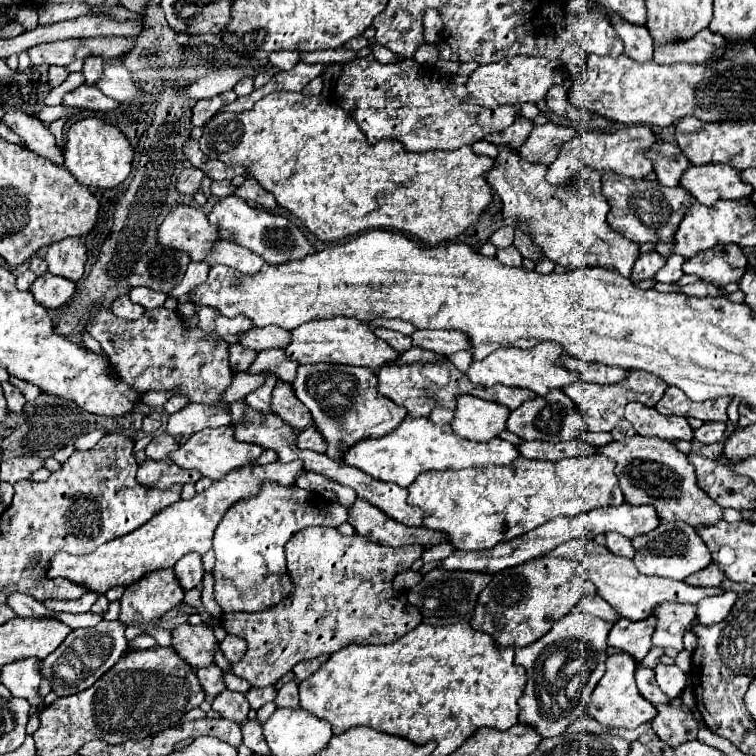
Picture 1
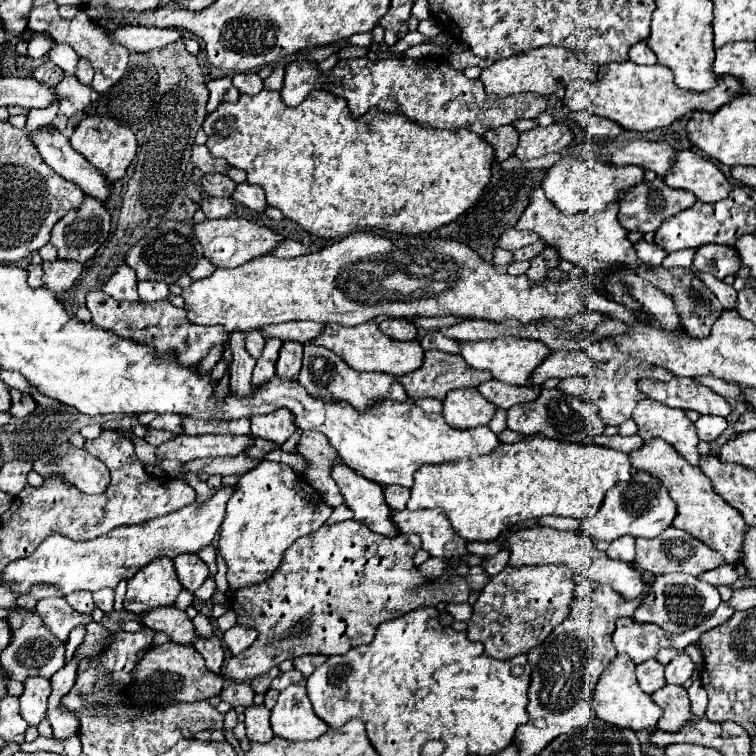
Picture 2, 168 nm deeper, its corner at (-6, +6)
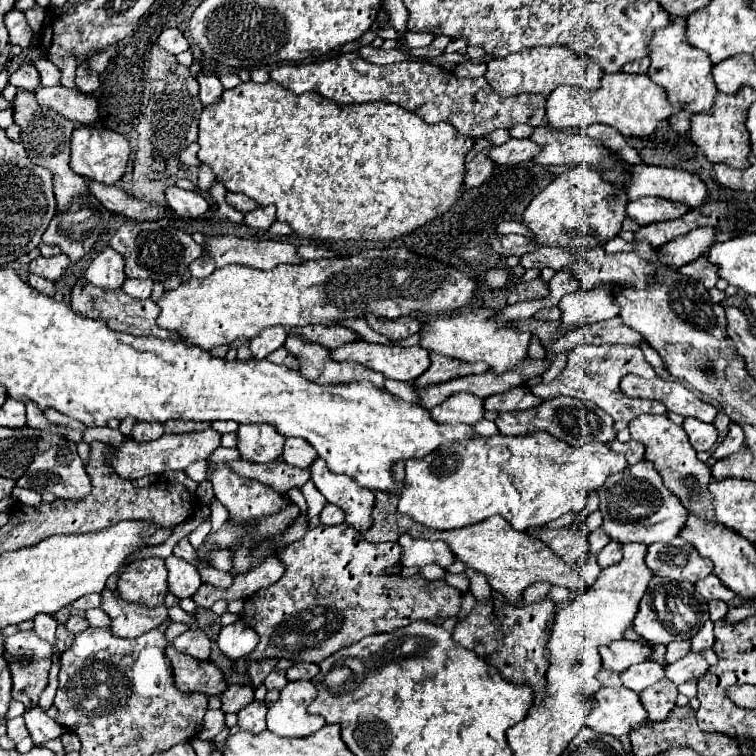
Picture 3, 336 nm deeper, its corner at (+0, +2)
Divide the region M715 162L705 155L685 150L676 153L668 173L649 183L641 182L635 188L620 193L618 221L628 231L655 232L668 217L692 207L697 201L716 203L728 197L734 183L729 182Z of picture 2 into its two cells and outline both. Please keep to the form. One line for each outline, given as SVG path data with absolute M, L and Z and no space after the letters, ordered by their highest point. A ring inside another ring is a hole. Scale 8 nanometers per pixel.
M685 150L676 153L673 158L672 165L668 173L665 173L661 181L672 187L672 189L679 189L694 193L696 200L701 203L716 203L728 197L732 191L734 183L729 182L724 173L720 171L715 162L705 155L696 154L695 152Z
M657 177L649 183L641 182L635 188L626 189L620 193L617 203L619 204L618 221L628 231L640 231L640 233L655 232L668 217L674 217L681 211L692 207L696 203L694 193L689 191L672 189Z

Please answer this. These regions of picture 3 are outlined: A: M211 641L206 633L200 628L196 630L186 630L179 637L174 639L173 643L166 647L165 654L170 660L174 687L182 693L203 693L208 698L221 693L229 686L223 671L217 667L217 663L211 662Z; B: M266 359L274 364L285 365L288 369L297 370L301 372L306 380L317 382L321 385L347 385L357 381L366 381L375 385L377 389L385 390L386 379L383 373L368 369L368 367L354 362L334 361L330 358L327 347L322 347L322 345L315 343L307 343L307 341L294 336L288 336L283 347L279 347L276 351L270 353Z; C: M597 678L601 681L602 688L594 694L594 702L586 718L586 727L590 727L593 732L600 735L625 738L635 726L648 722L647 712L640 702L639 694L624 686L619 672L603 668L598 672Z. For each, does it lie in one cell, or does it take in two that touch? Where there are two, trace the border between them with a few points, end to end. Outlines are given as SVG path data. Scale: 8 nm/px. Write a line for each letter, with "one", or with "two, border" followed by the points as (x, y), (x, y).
A: two, border (171, 643), (180, 652), (200, 660), (210, 661)
B: two, border (283, 345), (297, 361), (298, 369)
C: one

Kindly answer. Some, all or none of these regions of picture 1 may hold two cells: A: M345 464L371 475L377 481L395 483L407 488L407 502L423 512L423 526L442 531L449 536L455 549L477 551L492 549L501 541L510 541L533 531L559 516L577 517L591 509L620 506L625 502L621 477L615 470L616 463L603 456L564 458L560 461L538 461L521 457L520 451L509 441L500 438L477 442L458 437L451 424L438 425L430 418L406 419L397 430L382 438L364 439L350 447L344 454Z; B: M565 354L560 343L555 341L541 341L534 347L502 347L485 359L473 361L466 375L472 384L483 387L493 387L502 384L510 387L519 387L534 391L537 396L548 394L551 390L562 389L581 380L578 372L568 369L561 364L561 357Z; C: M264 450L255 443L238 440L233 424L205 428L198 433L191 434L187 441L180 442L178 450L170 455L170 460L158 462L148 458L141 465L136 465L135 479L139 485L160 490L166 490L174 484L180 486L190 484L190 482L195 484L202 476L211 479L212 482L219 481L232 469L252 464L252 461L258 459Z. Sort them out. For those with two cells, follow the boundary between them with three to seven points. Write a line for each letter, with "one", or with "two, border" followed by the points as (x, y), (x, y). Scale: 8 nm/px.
A: two, border (520, 456), (505, 466), (487, 464), (455, 470), (427, 470), (407, 488)
B: one
C: two, border (170, 460), (183, 468), (195, 469), (202, 475)

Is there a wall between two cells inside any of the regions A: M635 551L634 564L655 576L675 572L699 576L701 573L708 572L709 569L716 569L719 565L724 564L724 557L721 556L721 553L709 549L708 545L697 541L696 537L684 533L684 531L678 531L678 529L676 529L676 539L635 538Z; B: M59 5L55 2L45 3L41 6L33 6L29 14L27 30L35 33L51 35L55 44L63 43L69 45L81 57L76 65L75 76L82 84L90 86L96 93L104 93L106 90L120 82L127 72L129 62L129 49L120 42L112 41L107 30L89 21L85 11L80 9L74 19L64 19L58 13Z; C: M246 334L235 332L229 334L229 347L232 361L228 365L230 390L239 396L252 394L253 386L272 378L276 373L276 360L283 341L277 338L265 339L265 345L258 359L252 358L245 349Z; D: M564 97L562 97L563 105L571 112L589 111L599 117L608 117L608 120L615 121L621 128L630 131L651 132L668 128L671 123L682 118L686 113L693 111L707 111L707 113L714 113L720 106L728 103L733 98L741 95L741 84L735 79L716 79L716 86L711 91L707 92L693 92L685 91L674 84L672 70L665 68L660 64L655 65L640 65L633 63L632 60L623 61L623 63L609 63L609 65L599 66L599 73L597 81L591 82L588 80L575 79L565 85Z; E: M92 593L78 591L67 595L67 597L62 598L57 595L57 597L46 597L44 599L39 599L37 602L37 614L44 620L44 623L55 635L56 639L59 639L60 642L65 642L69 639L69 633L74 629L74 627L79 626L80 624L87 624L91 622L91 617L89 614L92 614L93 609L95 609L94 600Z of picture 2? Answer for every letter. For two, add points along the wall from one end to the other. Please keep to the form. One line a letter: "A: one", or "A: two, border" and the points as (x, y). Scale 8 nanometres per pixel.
A: one
B: two, border (81, 58), (87, 58), (93, 68), (94, 73), (89, 85)
C: two, border (256, 359), (250, 378), (250, 382), (253, 385)
D: one
E: two, border (65, 598), (78, 612), (88, 614)

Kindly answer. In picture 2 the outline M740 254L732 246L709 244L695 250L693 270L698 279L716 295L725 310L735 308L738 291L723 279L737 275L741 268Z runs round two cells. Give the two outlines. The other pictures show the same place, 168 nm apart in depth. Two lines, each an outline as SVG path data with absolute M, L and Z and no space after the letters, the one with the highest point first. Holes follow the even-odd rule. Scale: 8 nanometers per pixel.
M709 244L695 250L693 270L710 273L723 281L727 275L737 275L741 268L740 254L732 246Z
M699 271L696 272L696 276L703 281L702 283L704 283L714 295L716 295L716 298L722 303L725 310L732 310L735 308L736 299L738 299L738 291L736 291L731 285L716 279L716 277L710 275L710 273L700 273Z

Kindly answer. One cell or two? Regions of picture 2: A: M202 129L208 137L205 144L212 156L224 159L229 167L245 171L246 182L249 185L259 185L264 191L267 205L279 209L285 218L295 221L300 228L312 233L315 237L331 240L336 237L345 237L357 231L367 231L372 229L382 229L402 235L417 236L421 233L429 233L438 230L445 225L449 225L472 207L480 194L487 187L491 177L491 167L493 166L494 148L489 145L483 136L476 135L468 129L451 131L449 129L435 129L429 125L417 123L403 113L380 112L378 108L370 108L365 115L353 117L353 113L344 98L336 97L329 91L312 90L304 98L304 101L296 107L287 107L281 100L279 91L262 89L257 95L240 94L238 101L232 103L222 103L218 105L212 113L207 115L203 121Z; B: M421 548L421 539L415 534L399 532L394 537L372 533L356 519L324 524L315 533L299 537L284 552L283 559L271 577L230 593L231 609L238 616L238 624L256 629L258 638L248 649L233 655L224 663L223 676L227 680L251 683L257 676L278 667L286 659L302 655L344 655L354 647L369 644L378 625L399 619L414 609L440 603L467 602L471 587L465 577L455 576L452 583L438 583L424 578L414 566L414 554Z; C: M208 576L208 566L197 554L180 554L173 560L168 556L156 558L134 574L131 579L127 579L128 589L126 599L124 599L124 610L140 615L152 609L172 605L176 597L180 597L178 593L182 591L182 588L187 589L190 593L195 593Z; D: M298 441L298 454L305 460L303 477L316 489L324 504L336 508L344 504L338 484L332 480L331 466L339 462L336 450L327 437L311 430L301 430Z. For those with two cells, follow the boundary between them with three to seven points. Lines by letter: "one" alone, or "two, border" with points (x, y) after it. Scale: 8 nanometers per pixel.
A: one
B: one
C: two, border (173, 560), (175, 575), (183, 587)
D: one

